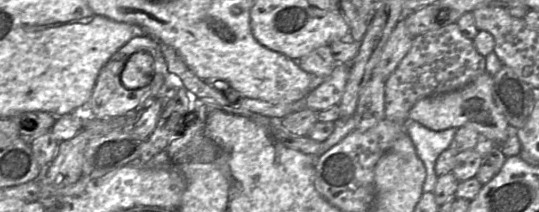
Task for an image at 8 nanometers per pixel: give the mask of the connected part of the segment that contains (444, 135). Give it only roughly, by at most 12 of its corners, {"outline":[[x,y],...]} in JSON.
{"outline":[[408,119],[404,127],[426,169],[423,192],[433,192],[437,157],[456,128],[434,131]]}

